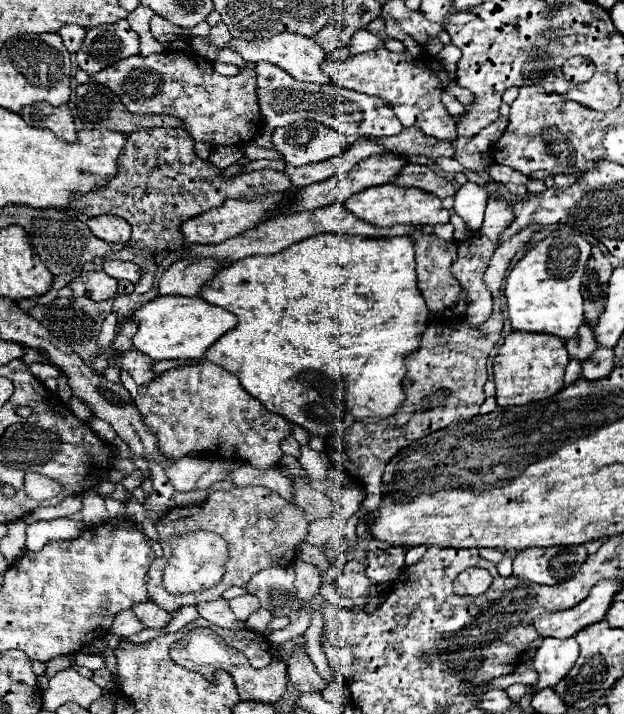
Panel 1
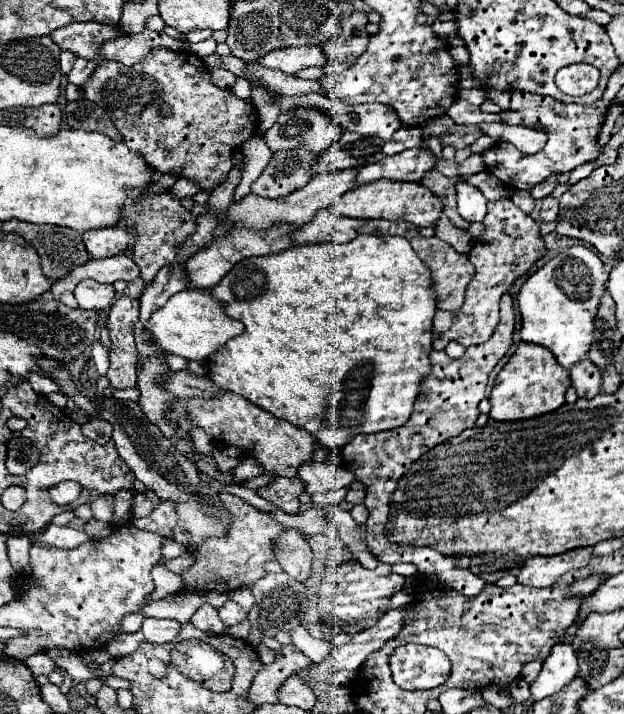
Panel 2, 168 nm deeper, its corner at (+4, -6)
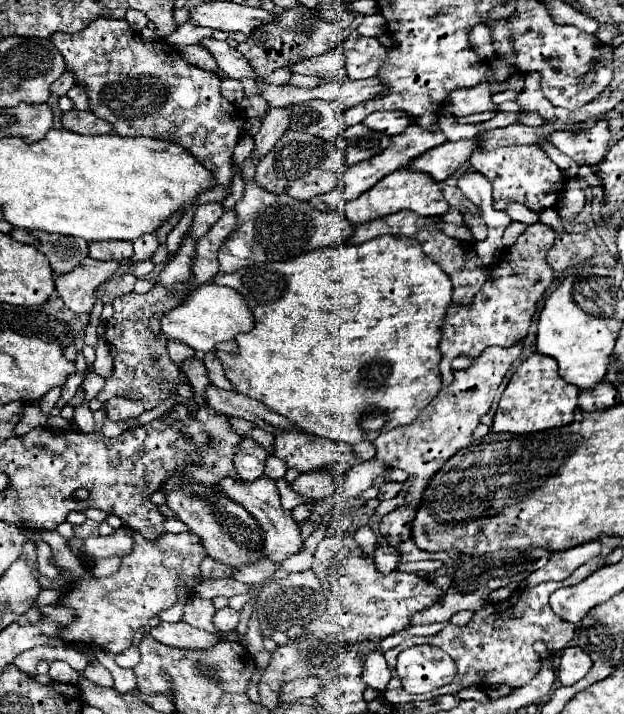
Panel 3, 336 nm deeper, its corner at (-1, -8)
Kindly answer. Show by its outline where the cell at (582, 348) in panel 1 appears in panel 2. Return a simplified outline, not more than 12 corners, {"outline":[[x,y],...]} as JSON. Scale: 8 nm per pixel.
{"outline":[[588,358],[570,368],[580,398],[600,394],[600,370]]}

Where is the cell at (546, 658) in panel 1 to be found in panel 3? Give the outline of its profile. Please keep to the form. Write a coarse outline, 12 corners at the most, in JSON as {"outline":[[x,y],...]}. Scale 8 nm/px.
{"outline":[[577,646],[561,654],[559,680],[573,686],[581,680],[593,662]]}

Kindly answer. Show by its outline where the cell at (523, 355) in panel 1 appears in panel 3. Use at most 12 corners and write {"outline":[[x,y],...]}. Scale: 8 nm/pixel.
{"outline":[[531,354],[511,376],[493,432],[573,422],[579,388]]}

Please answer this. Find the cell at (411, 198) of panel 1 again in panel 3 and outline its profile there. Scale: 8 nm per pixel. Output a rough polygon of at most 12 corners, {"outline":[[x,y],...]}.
{"outline":[[403,170],[347,202],[351,224],[413,210],[443,216],[439,182]]}

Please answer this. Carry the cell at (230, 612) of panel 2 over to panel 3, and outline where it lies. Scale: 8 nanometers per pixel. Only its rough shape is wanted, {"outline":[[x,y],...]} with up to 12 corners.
{"outline":[[233,608],[217,610],[213,626],[219,632],[235,630],[241,614]]}

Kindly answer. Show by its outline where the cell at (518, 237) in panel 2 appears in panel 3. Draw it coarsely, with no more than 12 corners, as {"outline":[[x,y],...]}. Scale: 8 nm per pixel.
{"outline":[[527,226],[471,308],[449,306],[443,386],[453,358],[525,340],[553,282],[557,234]]}

